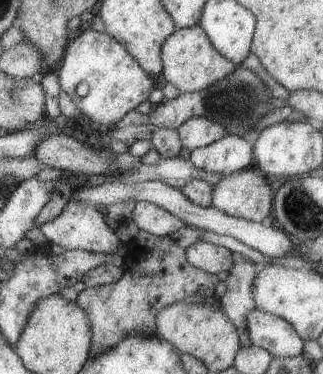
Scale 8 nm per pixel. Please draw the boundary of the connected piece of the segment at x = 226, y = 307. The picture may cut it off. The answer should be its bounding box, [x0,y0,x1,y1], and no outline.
[218,252,259,346]

